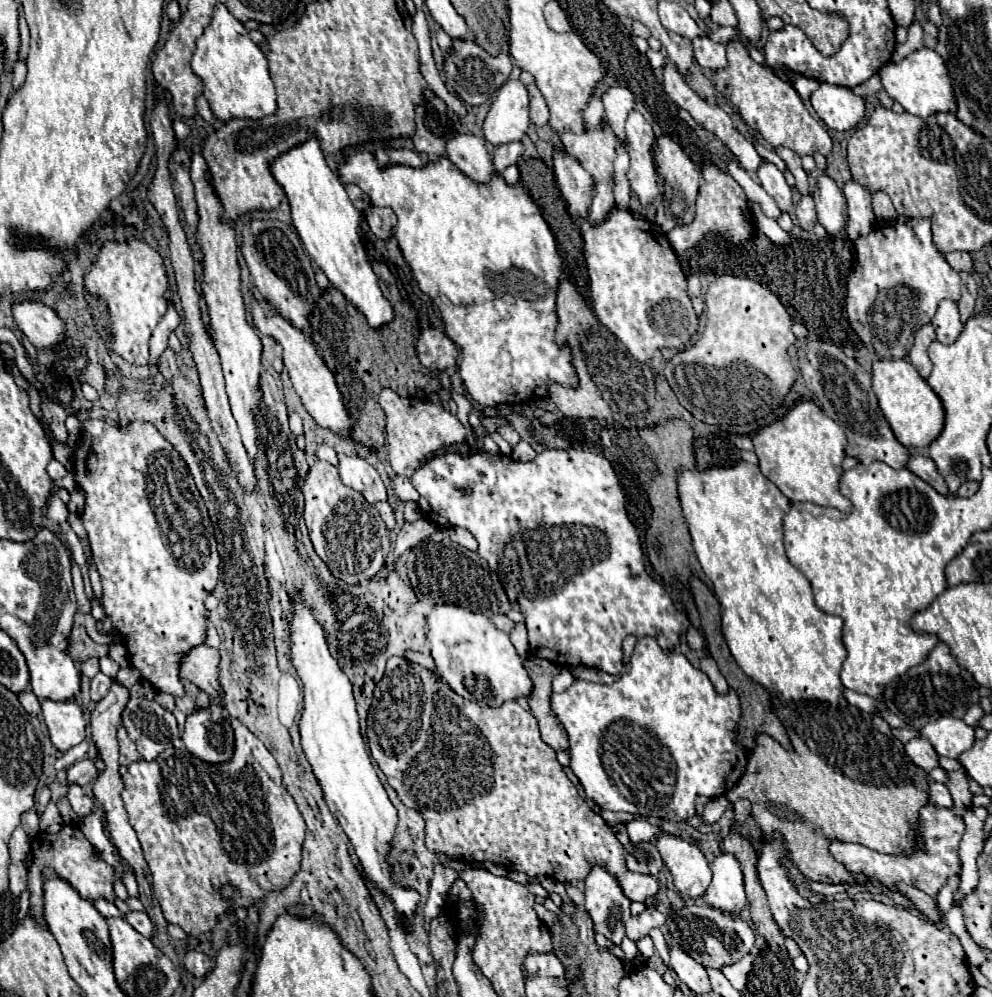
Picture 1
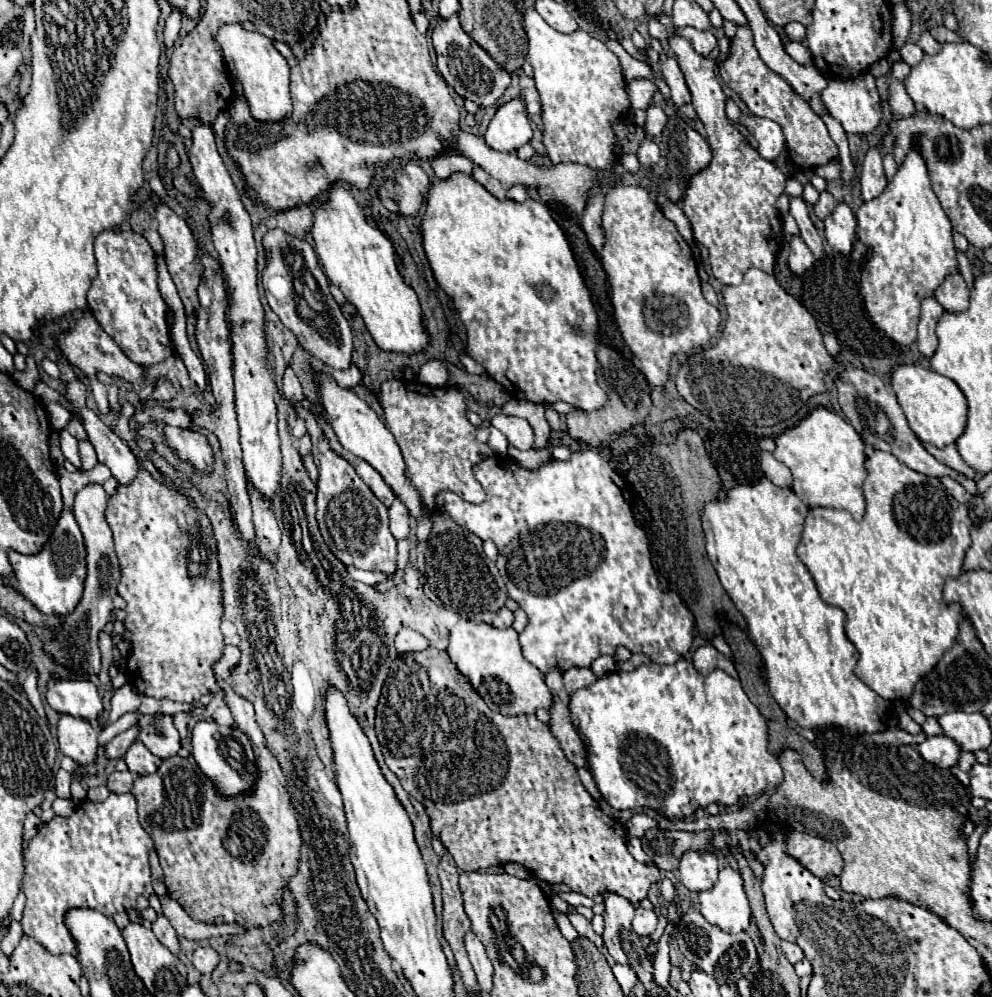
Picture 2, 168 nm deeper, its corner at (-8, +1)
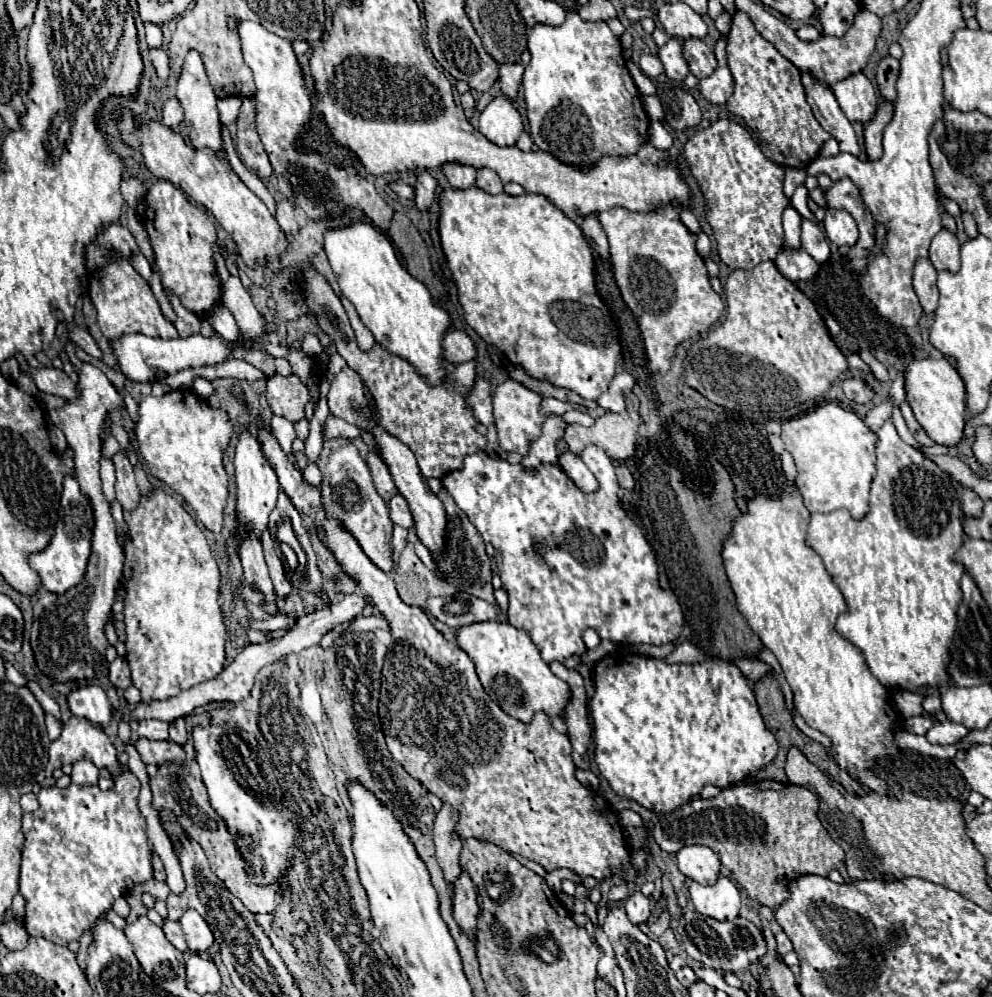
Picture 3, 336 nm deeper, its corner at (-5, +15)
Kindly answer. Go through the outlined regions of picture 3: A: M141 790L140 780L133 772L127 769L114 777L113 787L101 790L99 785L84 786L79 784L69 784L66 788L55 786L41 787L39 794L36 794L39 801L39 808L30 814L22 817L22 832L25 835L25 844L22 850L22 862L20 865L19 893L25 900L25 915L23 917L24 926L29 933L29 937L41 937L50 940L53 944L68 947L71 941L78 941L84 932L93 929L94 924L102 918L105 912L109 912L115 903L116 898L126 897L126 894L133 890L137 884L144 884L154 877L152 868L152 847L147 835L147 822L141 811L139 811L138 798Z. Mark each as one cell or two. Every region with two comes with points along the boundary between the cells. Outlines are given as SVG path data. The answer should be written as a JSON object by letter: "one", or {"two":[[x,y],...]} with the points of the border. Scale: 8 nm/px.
{"A":"one"}

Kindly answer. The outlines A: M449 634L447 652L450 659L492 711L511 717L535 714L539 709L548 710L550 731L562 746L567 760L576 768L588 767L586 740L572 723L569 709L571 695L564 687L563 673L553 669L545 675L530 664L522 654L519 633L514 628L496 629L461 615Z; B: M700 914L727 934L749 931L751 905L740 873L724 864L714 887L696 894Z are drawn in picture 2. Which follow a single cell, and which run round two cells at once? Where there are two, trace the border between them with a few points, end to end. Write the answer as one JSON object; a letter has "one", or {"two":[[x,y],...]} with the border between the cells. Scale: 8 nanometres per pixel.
{"A":{"two":[[545,675],[544,682],[552,697],[549,711]]},"B":"one"}

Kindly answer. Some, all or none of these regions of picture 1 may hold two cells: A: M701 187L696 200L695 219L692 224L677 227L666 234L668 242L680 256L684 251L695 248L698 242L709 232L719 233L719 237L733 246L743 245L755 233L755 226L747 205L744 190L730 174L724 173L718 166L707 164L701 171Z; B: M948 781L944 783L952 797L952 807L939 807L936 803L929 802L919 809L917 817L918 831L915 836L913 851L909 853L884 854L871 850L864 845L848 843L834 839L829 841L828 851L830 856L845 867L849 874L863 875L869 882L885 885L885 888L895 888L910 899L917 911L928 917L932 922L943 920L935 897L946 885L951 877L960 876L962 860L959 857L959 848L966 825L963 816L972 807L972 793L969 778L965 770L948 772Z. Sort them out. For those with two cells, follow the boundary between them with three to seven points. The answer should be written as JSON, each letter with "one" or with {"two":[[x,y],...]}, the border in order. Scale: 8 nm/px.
{"A":"one","B":{"two":[[895,887],[899,883],[915,886],[934,898]]}}

